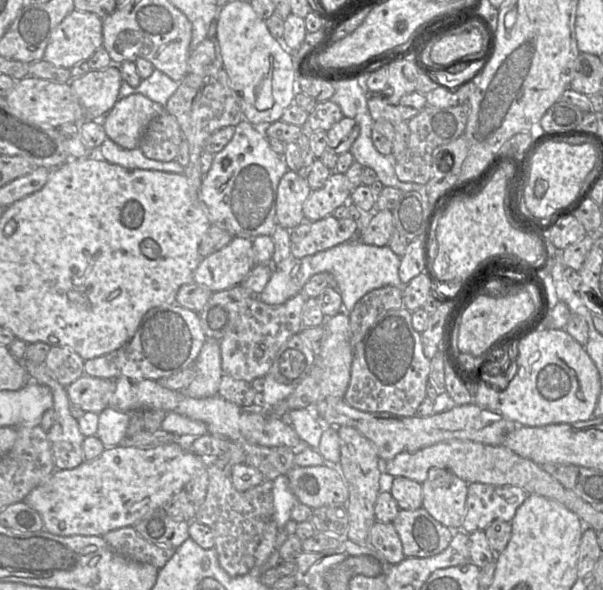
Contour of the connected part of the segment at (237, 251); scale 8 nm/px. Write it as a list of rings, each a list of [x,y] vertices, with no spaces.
[[[234,237],[219,251],[202,259],[193,274],[193,282],[208,287],[213,293],[232,288],[240,284],[256,266],[252,239]]]

